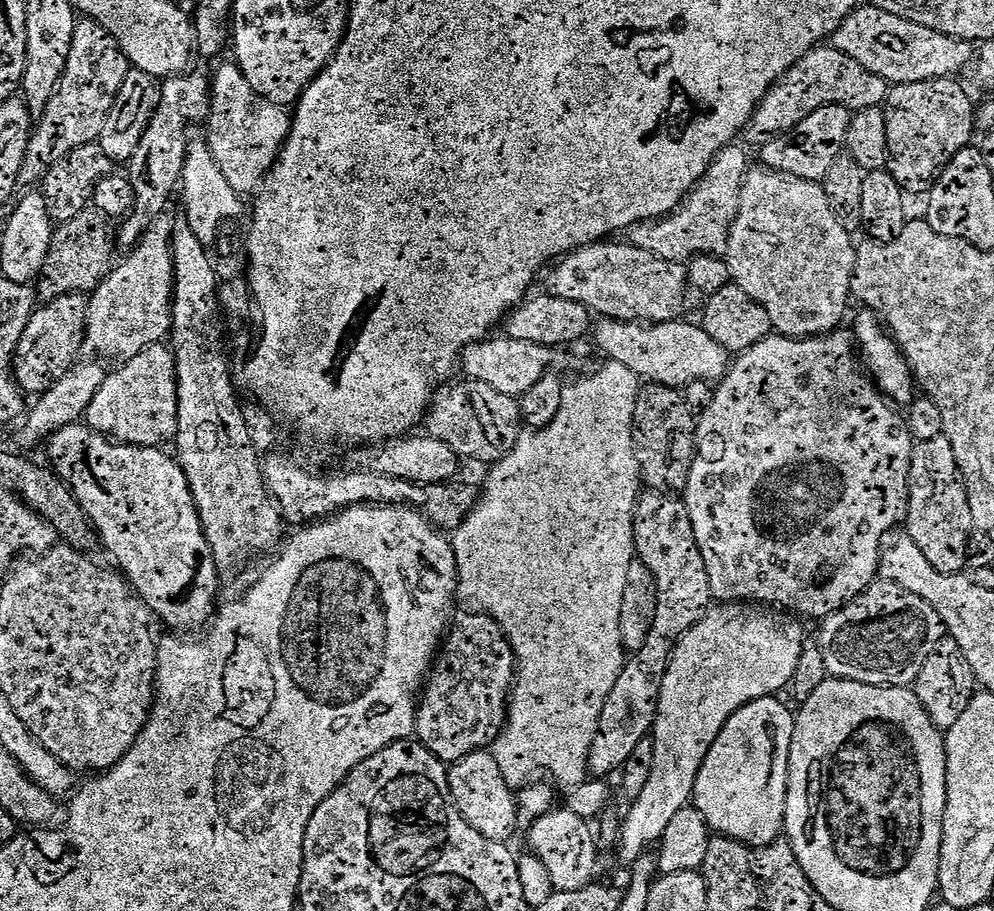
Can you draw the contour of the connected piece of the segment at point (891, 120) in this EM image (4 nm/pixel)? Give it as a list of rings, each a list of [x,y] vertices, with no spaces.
[[[953,77],[930,79],[926,82],[897,84],[889,89],[883,105],[886,114],[888,167],[887,171],[907,193],[927,193],[937,176],[956,154],[971,145],[974,130],[978,128],[978,110],[965,88]]]

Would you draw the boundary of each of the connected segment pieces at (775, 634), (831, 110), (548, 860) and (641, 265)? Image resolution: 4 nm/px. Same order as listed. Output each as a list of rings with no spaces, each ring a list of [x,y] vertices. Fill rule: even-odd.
[[[720,602],[709,608],[708,613],[680,639],[662,682],[654,729],[656,749],[652,752],[652,769],[628,817],[625,815],[620,825],[618,853],[625,866],[631,866],[643,858],[651,849],[648,848],[651,844],[652,847],[659,845],[674,814],[689,807],[694,782],[698,782],[698,770],[702,770],[702,762],[706,762],[710,746],[714,746],[729,718],[742,706],[767,696],[776,696],[791,685],[806,641],[799,622],[799,619],[772,606],[761,606],[755,602]]]
[[[822,106],[822,110],[814,110],[814,114],[810,114],[810,118],[805,118],[803,122],[798,122],[792,132],[771,140],[759,149],[760,156],[764,159],[761,160],[763,167],[790,174],[794,178],[825,181],[835,160],[845,151],[852,114],[846,106]]]
[[[553,810],[538,818],[527,829],[531,855],[539,857],[543,865],[550,870],[552,887],[558,892],[582,890],[593,883],[596,872],[596,848],[598,836],[593,825],[573,810],[559,812]]]
[[[616,242],[591,244],[560,257],[547,273],[547,291],[558,298],[570,298],[570,302],[582,302],[582,306],[586,306],[589,312],[600,318],[638,320],[645,324],[661,324],[681,319],[688,308],[689,269],[678,262],[666,262],[666,258],[658,258],[658,254],[650,250],[638,250],[633,244],[612,243]]]

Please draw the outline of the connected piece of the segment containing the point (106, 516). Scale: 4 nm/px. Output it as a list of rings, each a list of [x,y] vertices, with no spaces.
[[[73,422],[60,428],[52,433],[47,444],[51,467],[72,489],[102,544],[116,559],[115,567],[143,598],[153,617],[160,619],[161,616],[172,628],[203,629],[217,611],[216,595],[220,592],[222,577],[204,533],[190,482],[175,455],[168,453],[167,456],[160,446],[144,448],[141,444],[117,442],[84,422]]]

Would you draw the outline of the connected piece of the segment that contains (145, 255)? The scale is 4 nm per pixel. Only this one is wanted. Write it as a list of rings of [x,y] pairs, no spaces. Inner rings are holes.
[[[168,214],[157,216],[135,248],[125,255],[128,257],[121,259],[88,296],[88,328],[84,331],[88,350],[102,356],[117,356],[117,361],[123,362],[146,346],[169,339],[175,286],[172,235],[176,223]]]

